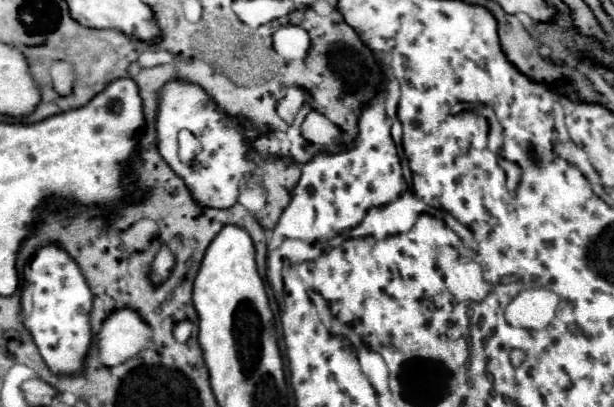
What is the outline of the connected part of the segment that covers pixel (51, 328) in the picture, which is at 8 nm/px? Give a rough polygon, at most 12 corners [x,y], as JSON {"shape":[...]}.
{"shape":[[59,246],[31,260],[24,320],[53,374],[81,374],[91,290]]}

